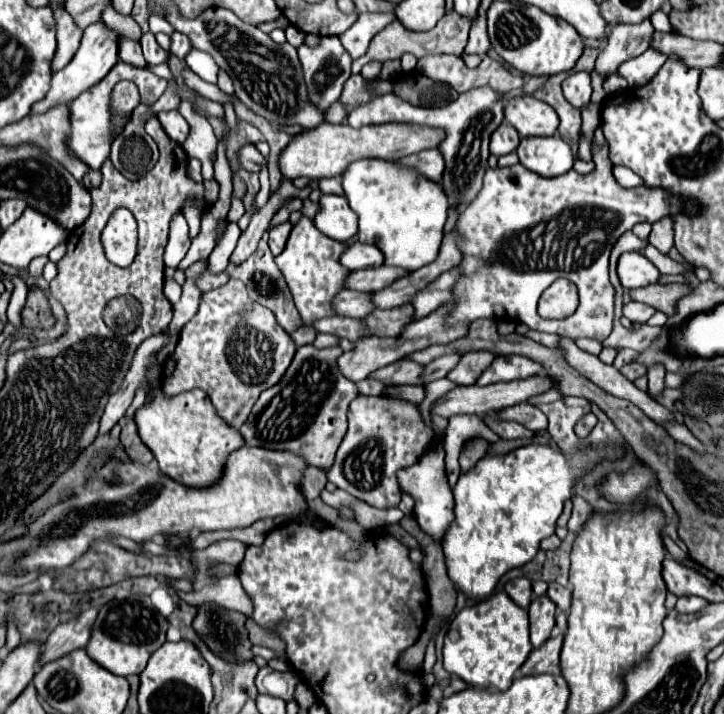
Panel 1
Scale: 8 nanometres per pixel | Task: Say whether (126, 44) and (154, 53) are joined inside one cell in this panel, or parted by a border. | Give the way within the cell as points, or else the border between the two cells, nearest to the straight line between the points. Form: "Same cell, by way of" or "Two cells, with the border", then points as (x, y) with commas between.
Two cells, with the border (140, 42), (140, 48), (142, 48), (144, 58), (147, 60), (149, 66)

